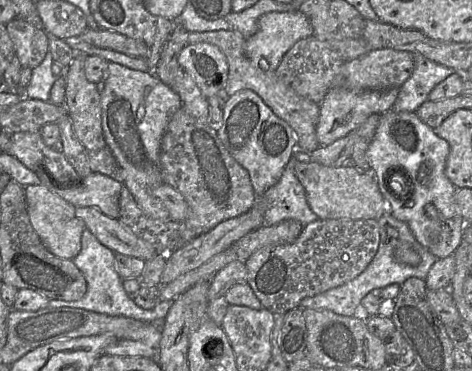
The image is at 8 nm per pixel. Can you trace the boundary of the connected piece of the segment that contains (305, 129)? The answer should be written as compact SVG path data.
M211 31L211 32L189 32L187 44L209 43L217 46L224 54L229 67L228 79L223 95L231 97L243 90L255 92L264 103L279 118L286 121L297 136L297 148L306 153L312 153L320 145L317 140L316 129L320 116L320 104L298 95L288 87L275 73L275 71L264 71L254 65L245 52L246 38L237 31Z

